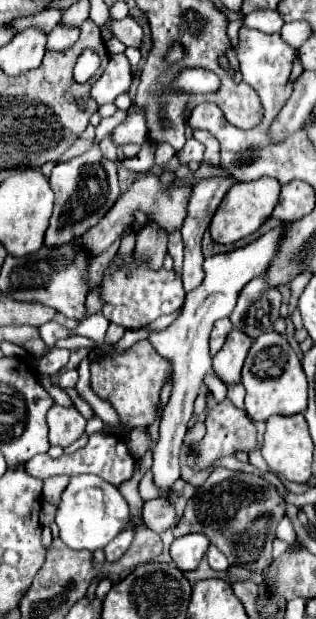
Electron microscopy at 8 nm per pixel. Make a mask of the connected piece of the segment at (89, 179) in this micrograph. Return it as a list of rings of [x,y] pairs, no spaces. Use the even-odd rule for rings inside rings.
[[[97,146],[77,158],[55,164],[49,176],[49,184],[55,192],[55,208],[49,220],[49,228],[45,232],[47,248],[69,244],[75,238],[81,238],[91,226],[95,226],[107,214],[107,210],[121,196],[117,182],[117,166],[111,160],[103,158]]]

